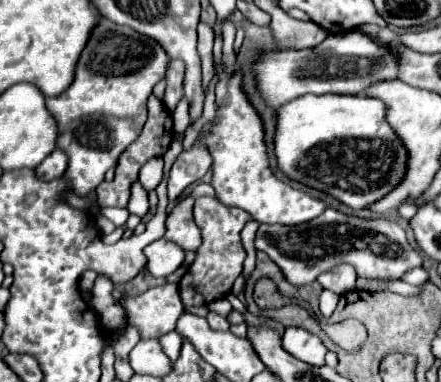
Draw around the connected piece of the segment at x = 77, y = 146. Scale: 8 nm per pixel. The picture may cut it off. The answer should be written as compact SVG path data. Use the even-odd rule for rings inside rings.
M107 18L97 24L87 48L79 58L73 84L63 94L47 98L47 108L59 122L57 146L69 156L65 176L69 178L77 196L87 196L91 190L95 190L103 182L105 172L117 164L121 152L141 134L141 128L147 120L147 98L151 96L153 86L165 78L169 62L171 58L165 54L161 44L157 44L157 40L135 32L129 26L113 24Z

